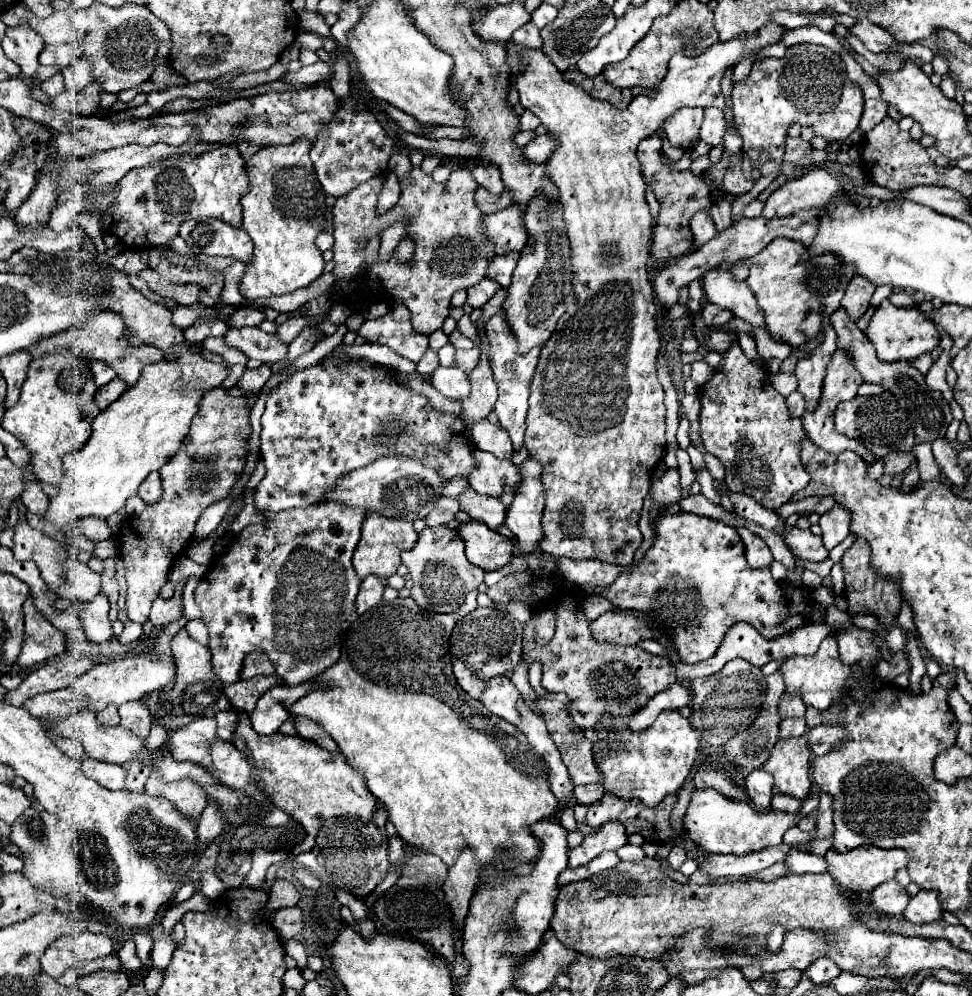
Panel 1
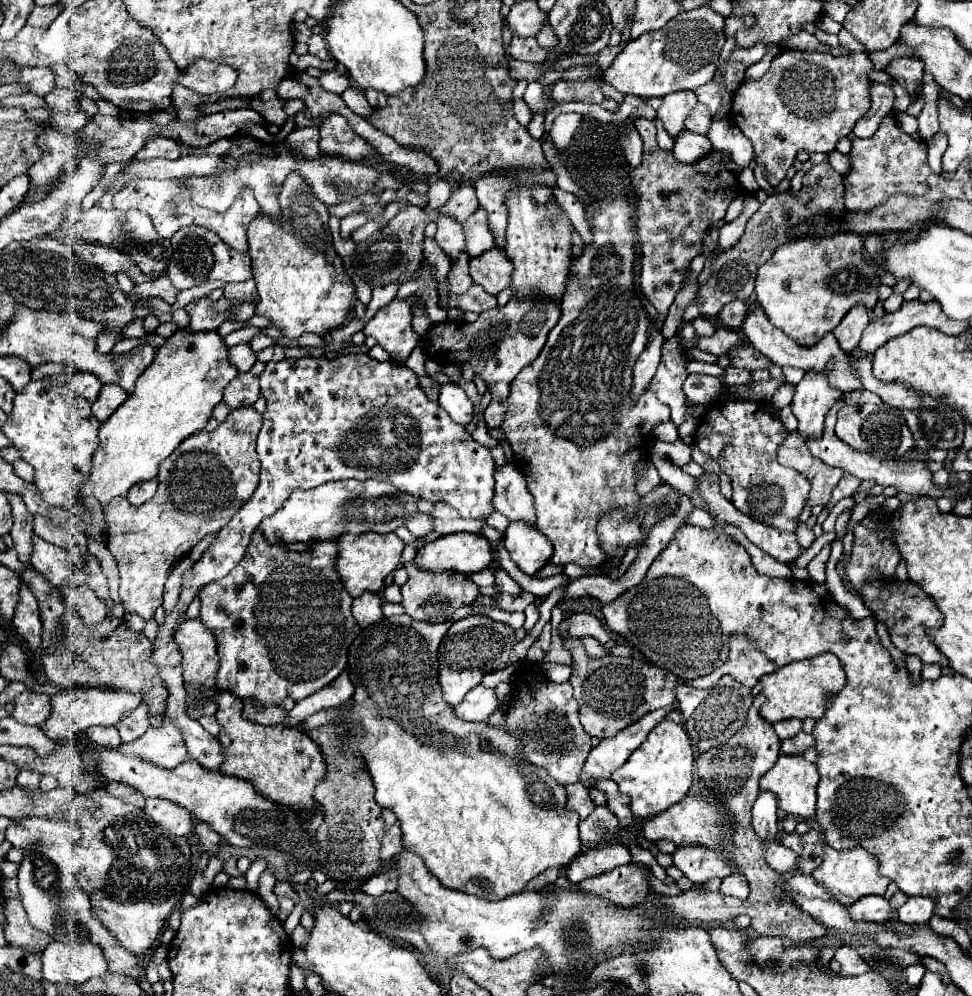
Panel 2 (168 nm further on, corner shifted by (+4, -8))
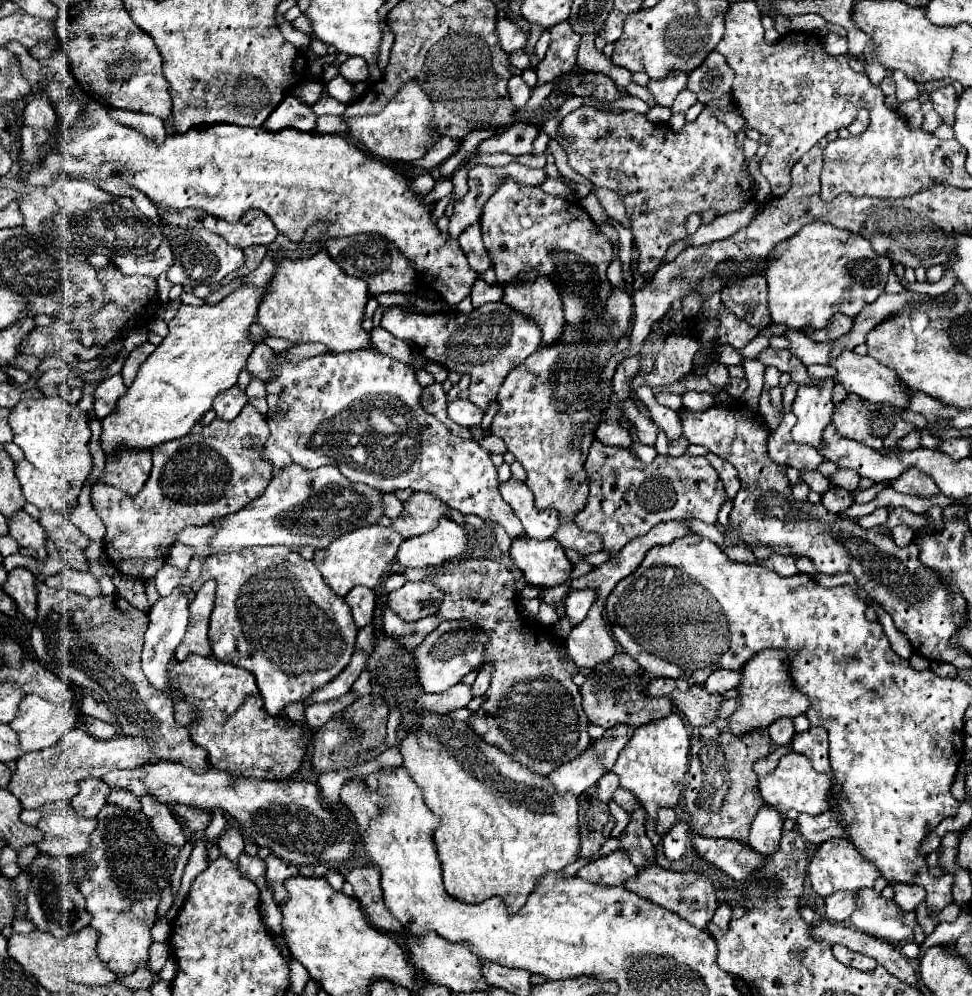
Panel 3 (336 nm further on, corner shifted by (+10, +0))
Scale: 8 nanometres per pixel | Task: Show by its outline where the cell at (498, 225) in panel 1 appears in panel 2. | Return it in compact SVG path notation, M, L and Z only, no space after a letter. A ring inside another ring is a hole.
M478 208L476 214L472 214L462 226L466 234L466 250L470 256L480 256L482 252L496 246L494 234L488 230L488 216L484 214L484 208Z

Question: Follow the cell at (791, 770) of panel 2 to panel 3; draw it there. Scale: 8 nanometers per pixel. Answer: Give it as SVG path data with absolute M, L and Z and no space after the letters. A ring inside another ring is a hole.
M790 752L786 756L782 756L778 768L768 774L768 776L762 776L760 778L760 792L762 792L762 798L766 798L766 802L778 810L780 814L786 814L790 808L798 810L798 812L806 812L806 814L812 814L812 816L818 816L826 810L832 808L830 804L830 788L832 788L832 780L828 774L818 774L810 760L806 760L802 754L796 754L796 752Z

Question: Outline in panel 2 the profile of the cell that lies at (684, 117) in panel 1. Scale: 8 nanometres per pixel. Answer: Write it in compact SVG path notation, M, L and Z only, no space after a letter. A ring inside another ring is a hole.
M680 90L676 94L666 94L662 98L662 106L658 108L656 114L672 138L678 138L678 134L684 130L684 120L688 118L696 104L698 104L696 94L690 90Z

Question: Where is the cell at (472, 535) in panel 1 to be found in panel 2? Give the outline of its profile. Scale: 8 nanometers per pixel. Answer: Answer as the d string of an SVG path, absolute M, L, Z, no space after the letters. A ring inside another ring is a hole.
M456 532L440 536L418 550L416 562L422 570L456 570L474 574L486 570L494 560L494 550L484 534Z

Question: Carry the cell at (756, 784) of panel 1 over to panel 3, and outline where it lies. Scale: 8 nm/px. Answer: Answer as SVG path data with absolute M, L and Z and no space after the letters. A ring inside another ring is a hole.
M766 806L762 810L758 810L752 826L750 826L750 838L748 844L758 852L758 854L772 854L778 850L780 844L780 836L782 836L782 816Z

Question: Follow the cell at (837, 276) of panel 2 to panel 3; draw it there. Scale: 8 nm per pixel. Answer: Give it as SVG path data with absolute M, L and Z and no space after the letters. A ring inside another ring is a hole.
M824 222L806 224L798 234L772 250L770 264L762 272L770 288L772 322L800 330L804 326L828 326L836 312L856 318L866 304L872 304L884 292L890 268L892 262L876 254L860 234Z

